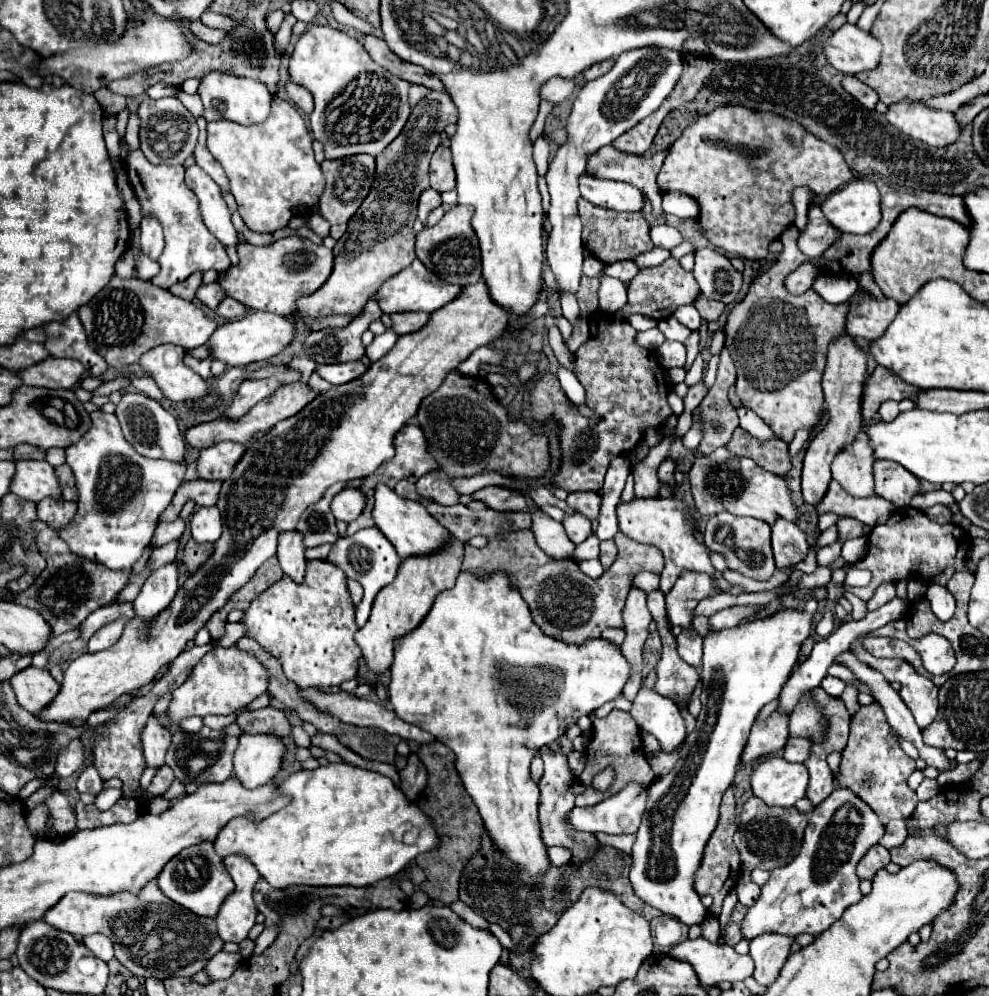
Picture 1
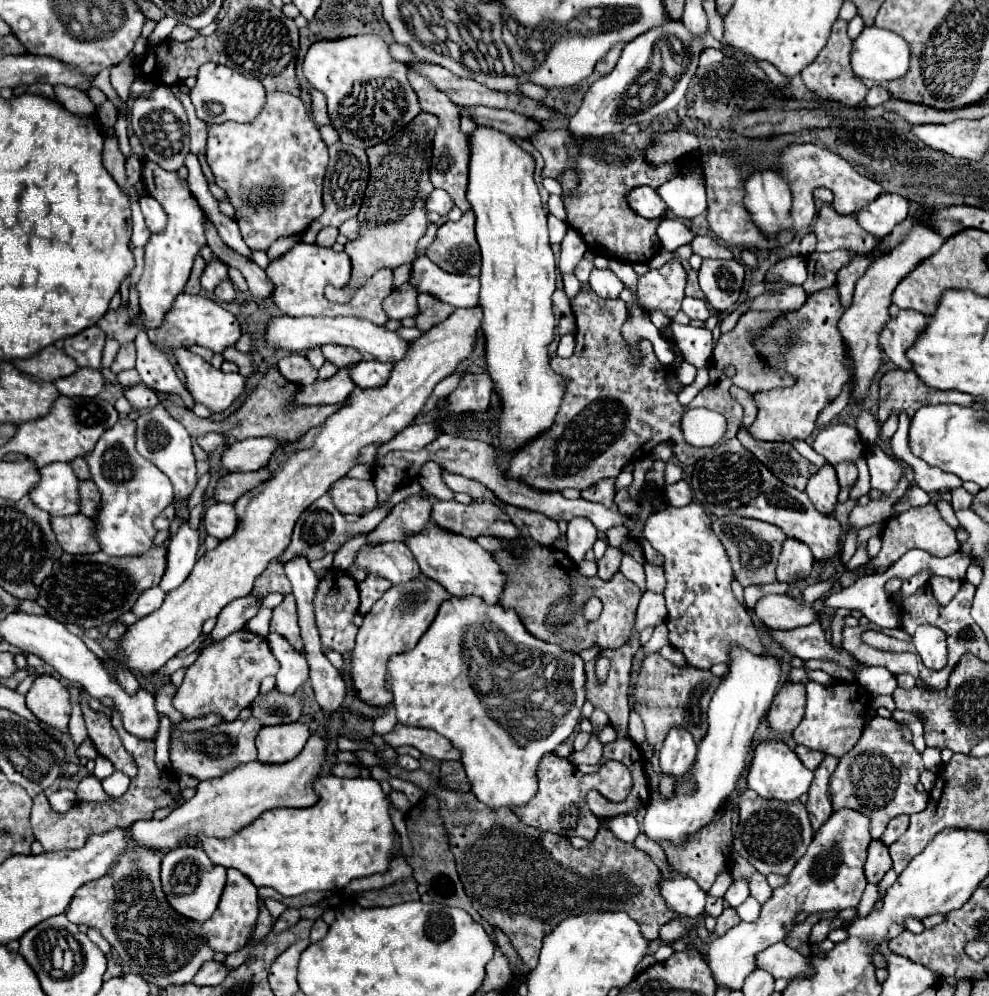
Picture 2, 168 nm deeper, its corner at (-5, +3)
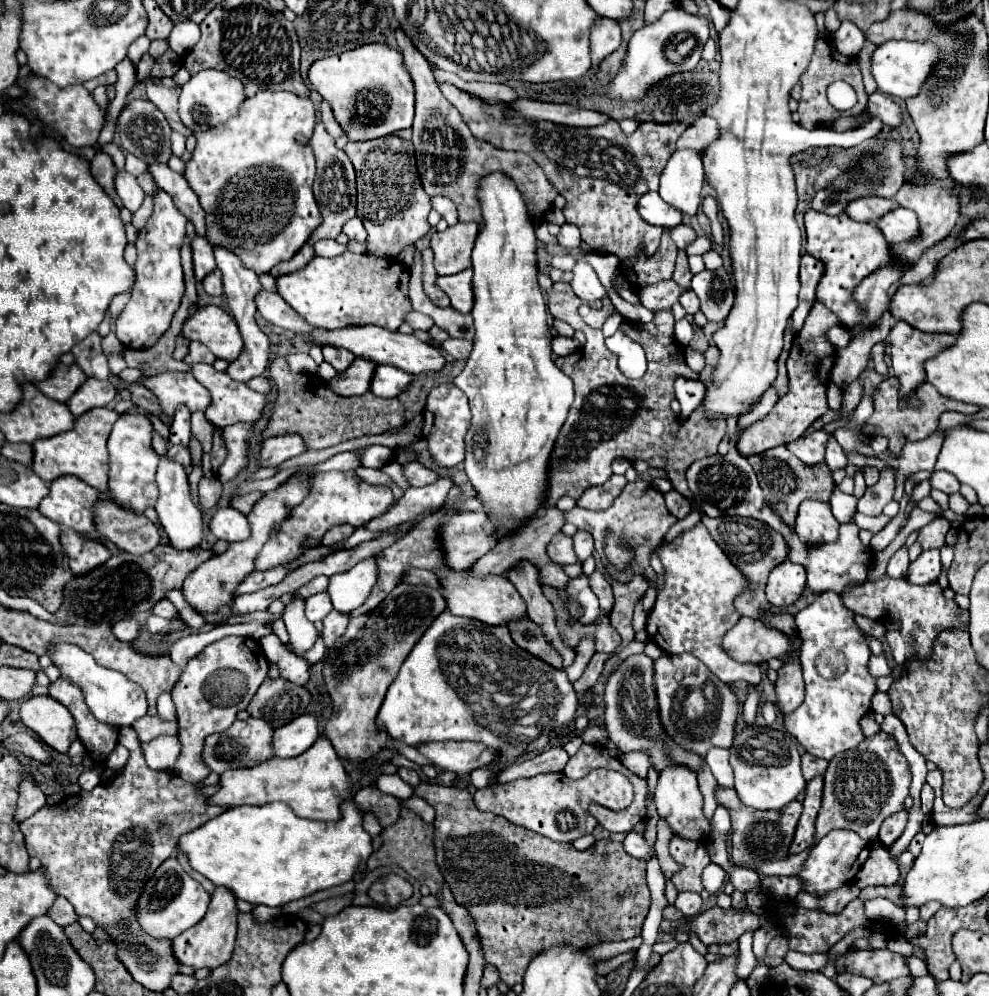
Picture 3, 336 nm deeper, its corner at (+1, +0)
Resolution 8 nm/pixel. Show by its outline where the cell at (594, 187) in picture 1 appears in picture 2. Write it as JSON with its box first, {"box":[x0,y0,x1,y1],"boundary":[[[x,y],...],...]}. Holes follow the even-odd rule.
{"box":[629,186,667,218],"boundary":[[[641,186],[629,192],[629,206],[643,218],[663,218],[667,214],[667,204],[663,204],[663,198],[657,194],[657,190],[649,186]]]}

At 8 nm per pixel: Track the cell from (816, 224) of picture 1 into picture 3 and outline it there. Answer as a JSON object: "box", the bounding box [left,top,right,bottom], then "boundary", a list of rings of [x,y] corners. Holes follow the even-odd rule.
{"box":[805,209,891,327],"boundary":[[[809,209],[805,213],[805,231],[807,253],[825,263],[825,273],[817,287],[817,301],[829,307],[841,319],[843,327],[853,327],[853,323],[861,319],[861,309],[853,301],[851,293],[861,283],[863,277],[891,263],[889,245],[873,223],[857,223],[849,219],[845,213],[831,217],[827,213],[817,213],[815,209]]]}

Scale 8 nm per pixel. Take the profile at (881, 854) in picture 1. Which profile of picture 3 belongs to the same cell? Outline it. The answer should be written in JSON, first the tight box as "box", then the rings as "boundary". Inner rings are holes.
{"box":[855,845,899,889],"boundary":[[[875,845],[869,853],[869,859],[857,873],[855,885],[859,889],[865,889],[869,885],[893,885],[897,883],[897,879],[899,879],[899,869],[891,861],[889,849],[883,845]]]}

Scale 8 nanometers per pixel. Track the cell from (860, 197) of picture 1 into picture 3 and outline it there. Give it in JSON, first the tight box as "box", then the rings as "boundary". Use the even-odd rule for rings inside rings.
{"box":[875,207,919,243],"boundary":[[[897,207],[897,209],[885,213],[883,217],[879,217],[875,221],[875,225],[881,229],[887,243],[899,243],[899,241],[915,239],[917,231],[919,231],[917,215],[913,215],[913,211],[909,211],[905,207]]]}

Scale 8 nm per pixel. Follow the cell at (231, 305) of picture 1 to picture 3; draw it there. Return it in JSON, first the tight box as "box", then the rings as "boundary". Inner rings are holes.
{"box":[203,271,223,295],"boundary":[[[213,271],[207,275],[207,279],[203,281],[203,287],[207,291],[207,295],[221,295],[223,293],[223,283],[221,283],[221,271]]]}

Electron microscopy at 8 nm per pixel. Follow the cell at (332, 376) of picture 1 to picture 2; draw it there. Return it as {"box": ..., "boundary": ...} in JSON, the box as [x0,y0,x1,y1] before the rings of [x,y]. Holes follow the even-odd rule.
{"box":[351,360,393,388],"boundary":[[[361,360],[359,364],[351,366],[351,378],[359,388],[379,388],[387,384],[393,364],[383,364],[375,360]]]}

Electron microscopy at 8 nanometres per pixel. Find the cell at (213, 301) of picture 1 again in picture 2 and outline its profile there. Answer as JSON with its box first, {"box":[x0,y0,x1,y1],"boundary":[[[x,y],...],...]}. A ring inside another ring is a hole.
{"box":[201,256,227,292],"boundary":[[[213,256],[205,266],[205,272],[201,276],[201,286],[203,290],[213,292],[221,280],[227,280],[227,266],[217,256]]]}

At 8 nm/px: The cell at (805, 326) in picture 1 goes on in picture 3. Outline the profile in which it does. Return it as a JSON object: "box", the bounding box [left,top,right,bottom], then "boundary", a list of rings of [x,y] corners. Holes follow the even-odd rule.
{"box":[737,301,839,457],"boundary":[[[817,301],[809,311],[803,329],[795,335],[793,347],[789,351],[789,359],[787,359],[789,381],[791,381],[789,393],[779,399],[779,403],[771,409],[771,413],[765,419],[749,425],[741,433],[737,443],[741,455],[749,457],[753,453],[763,453],[767,449],[773,449],[777,445],[787,445],[799,439],[815,419],[819,419],[823,413],[829,411],[827,385],[829,385],[831,369],[835,365],[835,347],[827,339],[827,331],[835,325],[839,325],[839,317]]]}

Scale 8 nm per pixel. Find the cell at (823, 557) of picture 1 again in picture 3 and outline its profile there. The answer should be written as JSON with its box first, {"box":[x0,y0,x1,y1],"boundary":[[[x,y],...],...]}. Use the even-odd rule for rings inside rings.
{"box":[857,471,895,515],"boundary":[[[881,471],[881,479],[877,485],[867,487],[865,495],[857,503],[857,511],[863,515],[881,515],[883,507],[893,499],[895,493],[895,477],[893,471]]]}

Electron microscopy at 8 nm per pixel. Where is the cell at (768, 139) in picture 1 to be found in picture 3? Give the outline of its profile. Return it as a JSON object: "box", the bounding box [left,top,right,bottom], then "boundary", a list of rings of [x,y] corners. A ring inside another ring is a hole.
{"box":[845,197,897,221],"boundary":[[[861,197],[855,201],[849,201],[845,205],[845,215],[849,215],[855,221],[875,221],[887,211],[897,207],[895,199],[885,197]]]}

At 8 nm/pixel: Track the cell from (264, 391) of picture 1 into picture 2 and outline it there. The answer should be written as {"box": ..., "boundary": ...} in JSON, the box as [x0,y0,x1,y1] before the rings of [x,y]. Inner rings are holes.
{"box":[195,434,227,454],"boundary":[[[205,434],[205,436],[197,438],[195,442],[201,446],[201,450],[205,450],[205,452],[209,454],[209,452],[213,452],[217,446],[223,446],[227,440],[225,440],[221,434]]]}

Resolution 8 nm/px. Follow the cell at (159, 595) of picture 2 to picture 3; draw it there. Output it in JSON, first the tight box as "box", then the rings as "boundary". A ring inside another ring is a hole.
{"box":[151,599,177,619],"boundary":[[[161,599],[161,601],[157,601],[157,603],[153,605],[151,613],[153,613],[153,615],[159,615],[159,617],[165,617],[165,619],[171,619],[173,615],[177,615],[177,609],[173,607],[173,603],[171,603],[169,599]]]}

